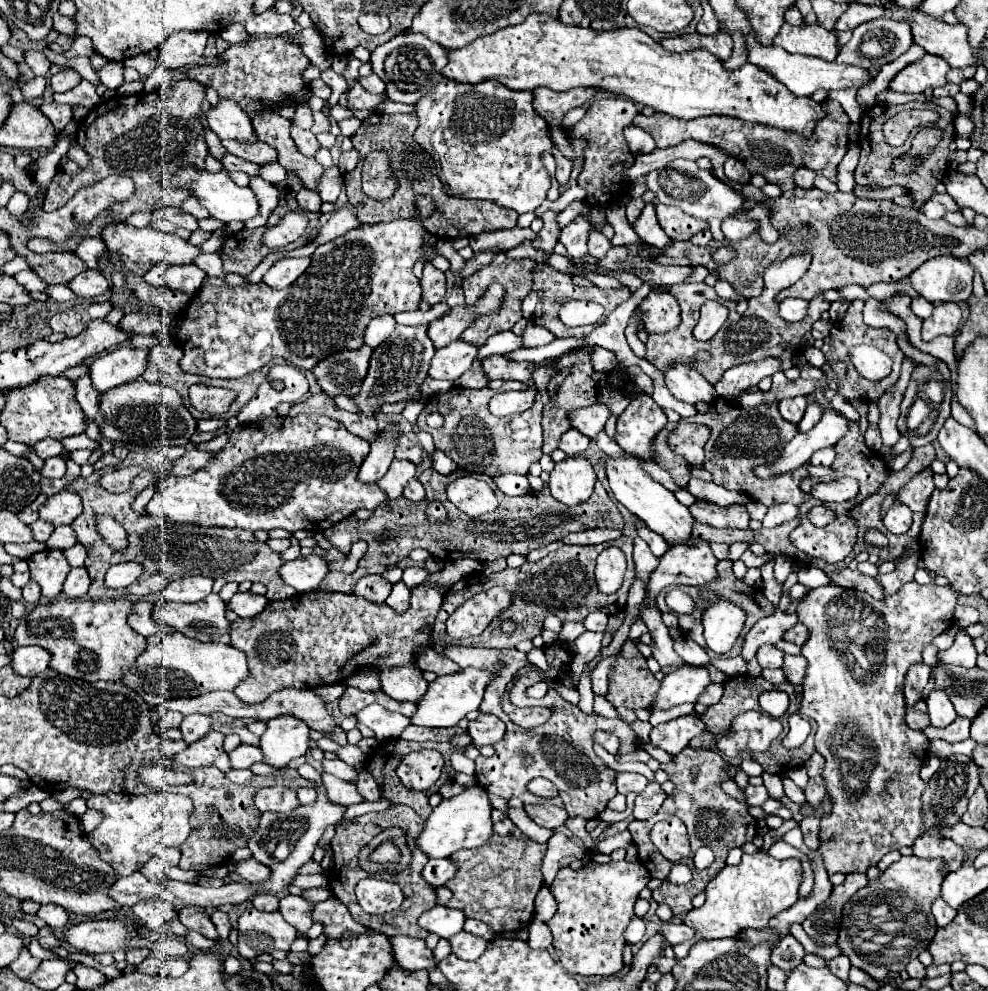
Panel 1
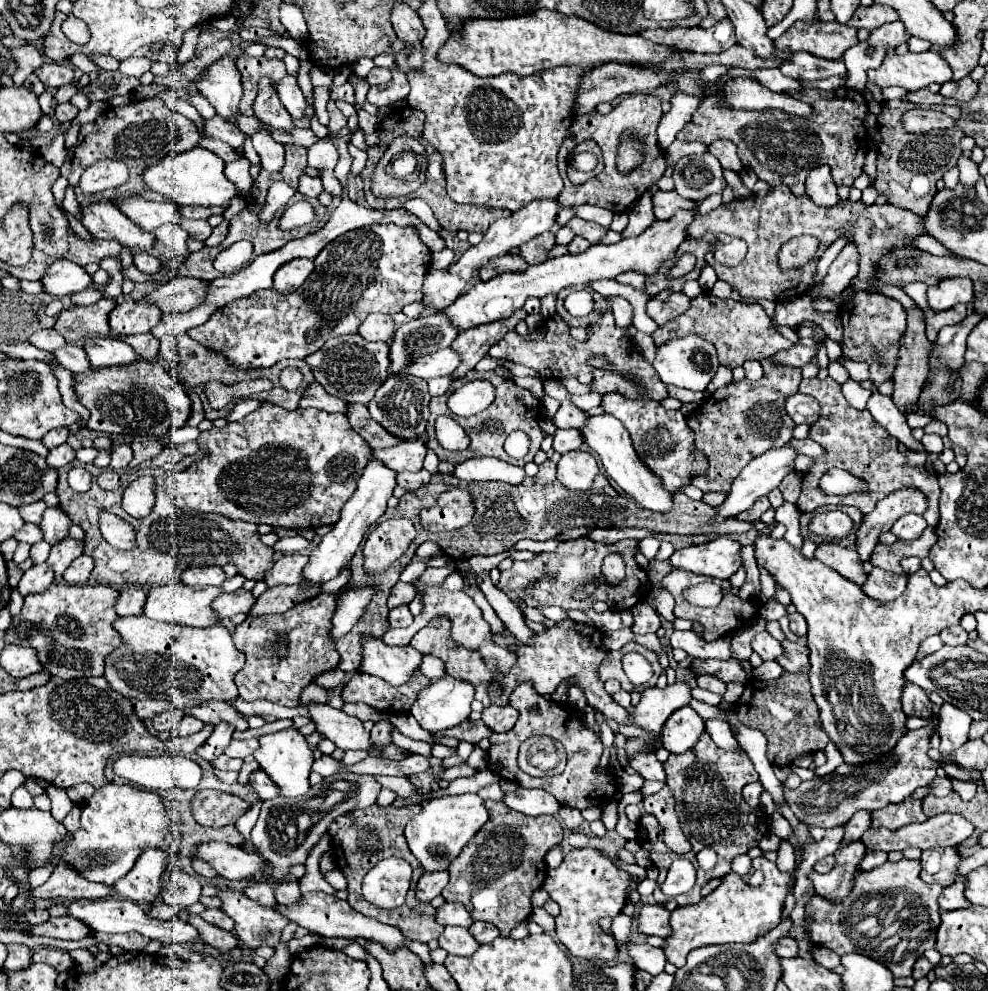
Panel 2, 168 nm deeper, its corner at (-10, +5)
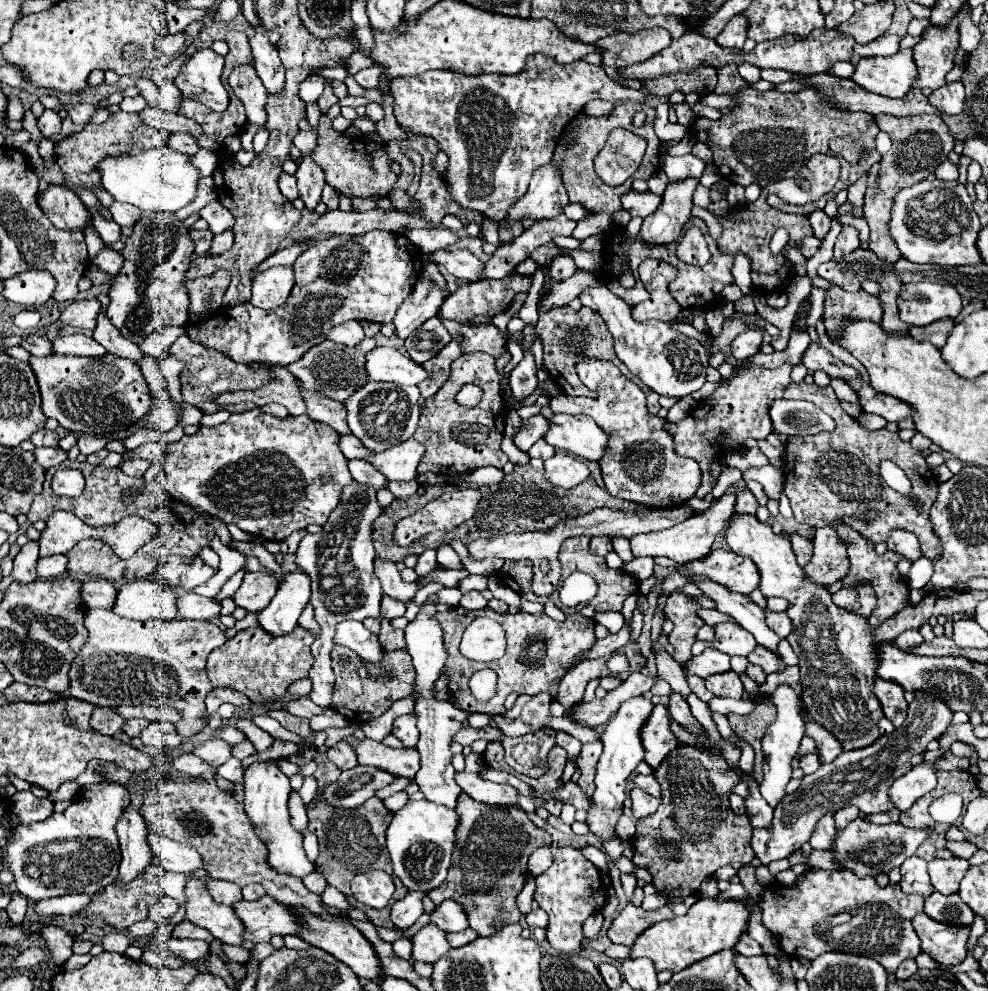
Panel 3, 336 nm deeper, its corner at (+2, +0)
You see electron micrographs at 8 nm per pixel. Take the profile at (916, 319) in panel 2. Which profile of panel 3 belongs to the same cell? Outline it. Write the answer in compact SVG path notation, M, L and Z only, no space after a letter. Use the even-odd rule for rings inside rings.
M881 114L875 118L875 122L881 132L887 132L891 136L893 146L881 158L881 170L875 180L875 186L867 188L867 192L865 192L863 214L871 228L869 248L885 262L885 266L883 266L885 276L879 280L879 284L881 284L879 298L881 298L881 306L885 310L881 326L887 332L893 332L895 336L909 336L909 326L897 316L897 300L899 300L897 292L901 292L901 282L893 270L893 264L899 260L901 252L897 252L897 246L893 244L893 238L889 236L889 212L893 206L893 196L897 196L897 192L901 188L909 188L909 186L925 180L931 172L935 172L935 168L939 164L943 164L947 160L947 154L955 146L955 138L951 136L947 124L937 114L919 114L919 116L905 116L905 118Z

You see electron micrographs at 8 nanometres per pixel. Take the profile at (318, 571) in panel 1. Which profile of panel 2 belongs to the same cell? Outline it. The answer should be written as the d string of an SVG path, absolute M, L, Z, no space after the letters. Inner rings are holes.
M293 553L285 555L279 561L273 563L273 567L265 573L263 581L267 587L277 587L277 585L295 585L301 581L301 567L305 567L307 555L303 553Z

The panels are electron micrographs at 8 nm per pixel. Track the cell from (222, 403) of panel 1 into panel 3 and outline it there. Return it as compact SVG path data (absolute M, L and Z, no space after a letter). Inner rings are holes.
M285 366L273 368L273 380L267 386L249 392L227 392L217 396L215 401L224 406L240 402L255 402L257 406L265 406L267 402L277 402L293 416L307 414L305 400L301 400L301 386Z

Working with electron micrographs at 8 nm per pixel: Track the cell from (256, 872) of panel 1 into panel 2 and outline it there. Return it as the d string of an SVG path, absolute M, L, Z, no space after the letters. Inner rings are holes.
M219 841L197 845L193 859L201 859L209 863L217 871L217 875L225 879L247 879L257 871L263 871L265 867L259 855L245 853L241 851L241 847L219 843Z

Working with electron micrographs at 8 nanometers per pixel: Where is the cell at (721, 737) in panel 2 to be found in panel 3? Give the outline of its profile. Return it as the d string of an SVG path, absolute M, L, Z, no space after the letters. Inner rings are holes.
M671 694L671 704L669 704L669 712L671 712L671 718L677 720L683 728L691 730L695 736L703 736L703 726L701 722L691 714L691 708L689 704L685 702L685 698L681 698L679 694Z

